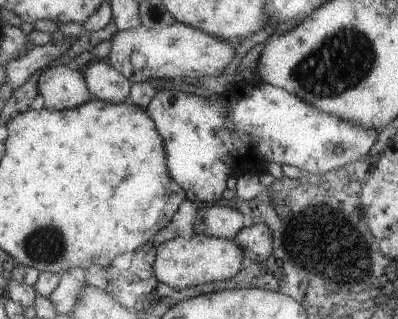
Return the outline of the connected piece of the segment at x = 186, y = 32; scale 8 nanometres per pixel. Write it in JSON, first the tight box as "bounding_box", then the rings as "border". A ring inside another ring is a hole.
{"bounding_box":[106,21,236,83],"border":[[[178,21],[159,29],[147,29],[141,24],[132,30],[117,31],[110,41],[112,46],[106,61],[133,83],[220,76],[234,60],[236,48],[214,35]]]}

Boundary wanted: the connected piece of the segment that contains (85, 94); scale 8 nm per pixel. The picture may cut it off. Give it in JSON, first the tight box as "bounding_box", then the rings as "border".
{"bounding_box":[37,63,92,111],"border":[[[53,63],[52,66],[46,67],[39,78],[37,89],[44,98],[44,108],[53,111],[71,109],[92,100],[83,74],[76,67],[66,64]]]}

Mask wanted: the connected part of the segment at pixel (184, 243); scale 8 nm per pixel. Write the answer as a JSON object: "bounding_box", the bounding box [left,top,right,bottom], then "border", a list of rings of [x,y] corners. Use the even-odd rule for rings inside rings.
{"bounding_box":[153,233,245,290],"border":[[[194,233],[190,238],[176,237],[158,244],[155,257],[153,271],[160,284],[178,290],[231,279],[242,270],[245,254],[233,240]]]}

